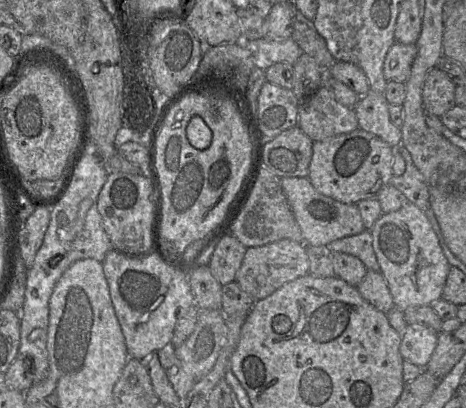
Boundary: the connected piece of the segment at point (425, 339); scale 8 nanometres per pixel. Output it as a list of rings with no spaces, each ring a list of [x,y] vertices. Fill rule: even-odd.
[[[408,325],[400,344],[404,360],[425,368],[437,346],[439,333],[421,325]]]

